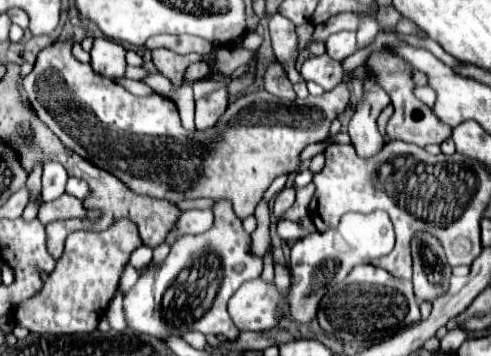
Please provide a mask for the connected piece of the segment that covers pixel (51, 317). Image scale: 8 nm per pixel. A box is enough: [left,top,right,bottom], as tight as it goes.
[16,221,142,333]

